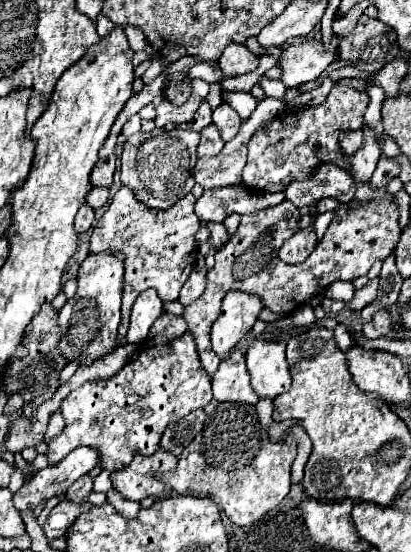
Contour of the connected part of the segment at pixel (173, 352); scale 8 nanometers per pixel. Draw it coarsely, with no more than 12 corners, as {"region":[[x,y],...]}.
{"region":[[193,336],[143,348],[61,402],[49,466],[77,446],[123,470],[213,398]]}

